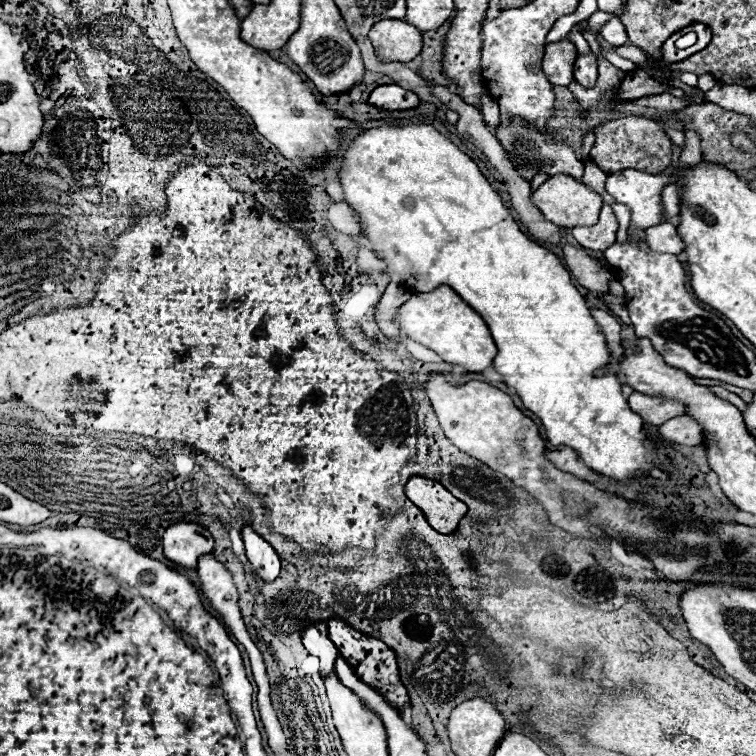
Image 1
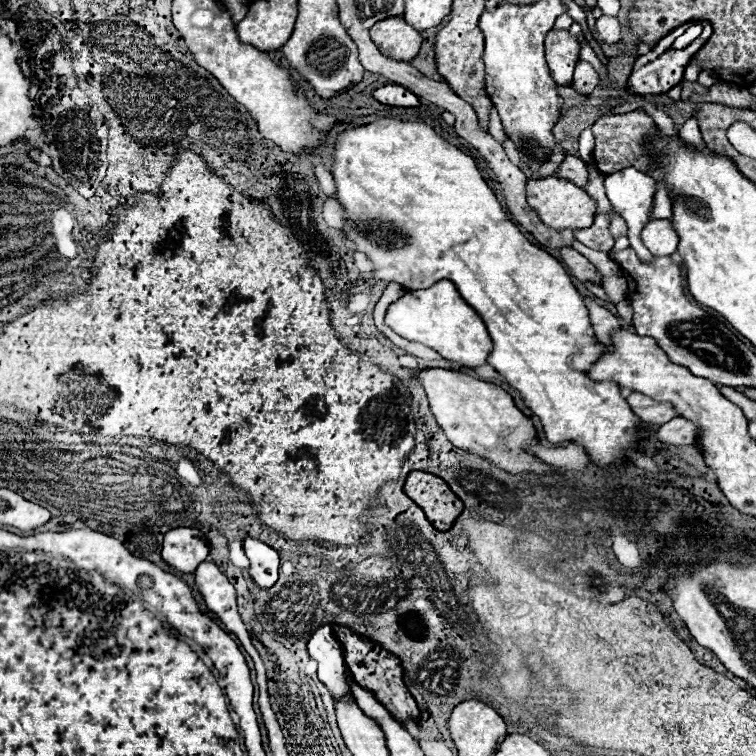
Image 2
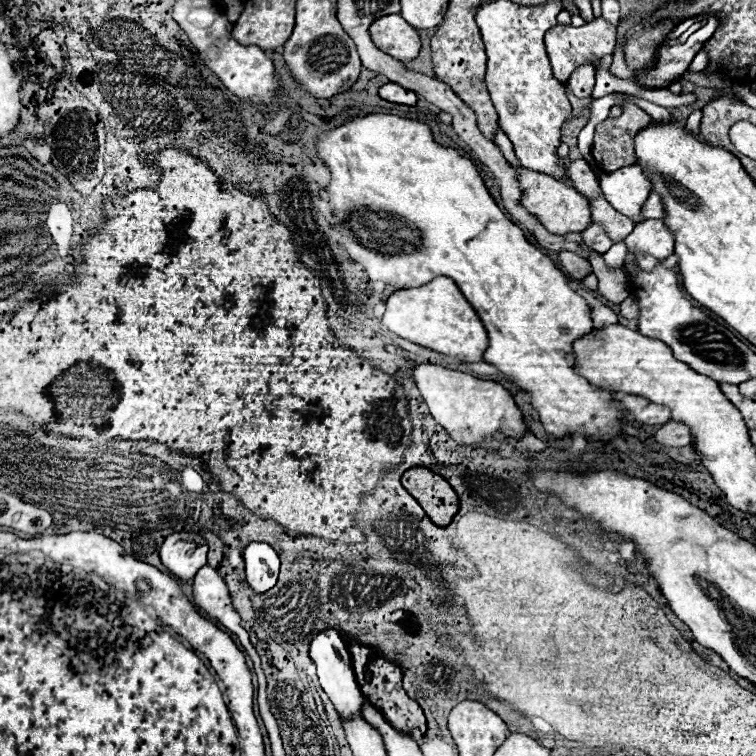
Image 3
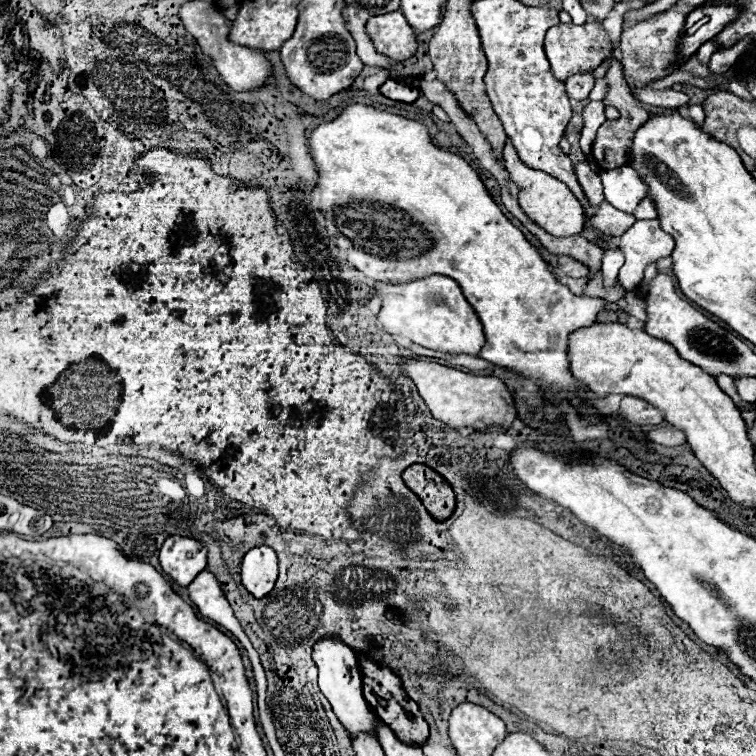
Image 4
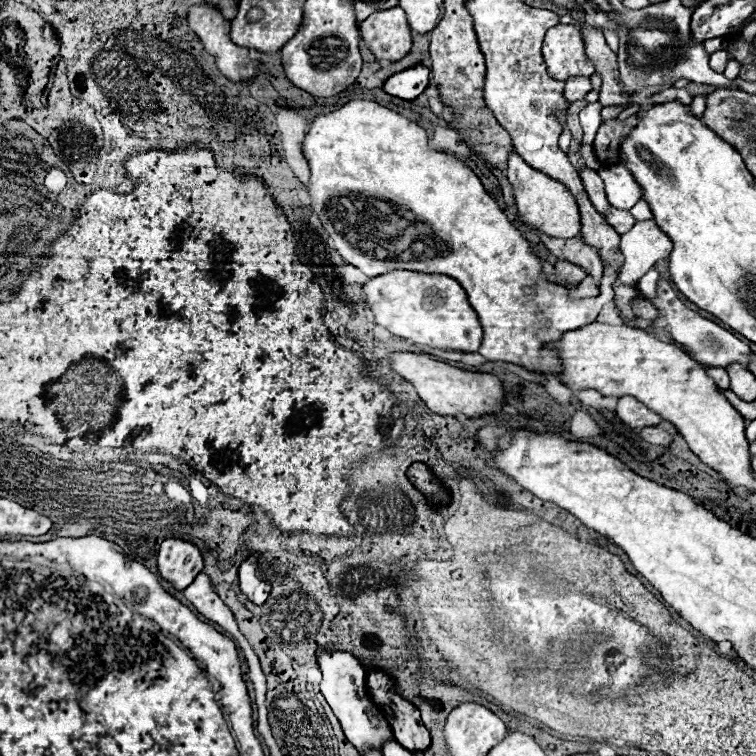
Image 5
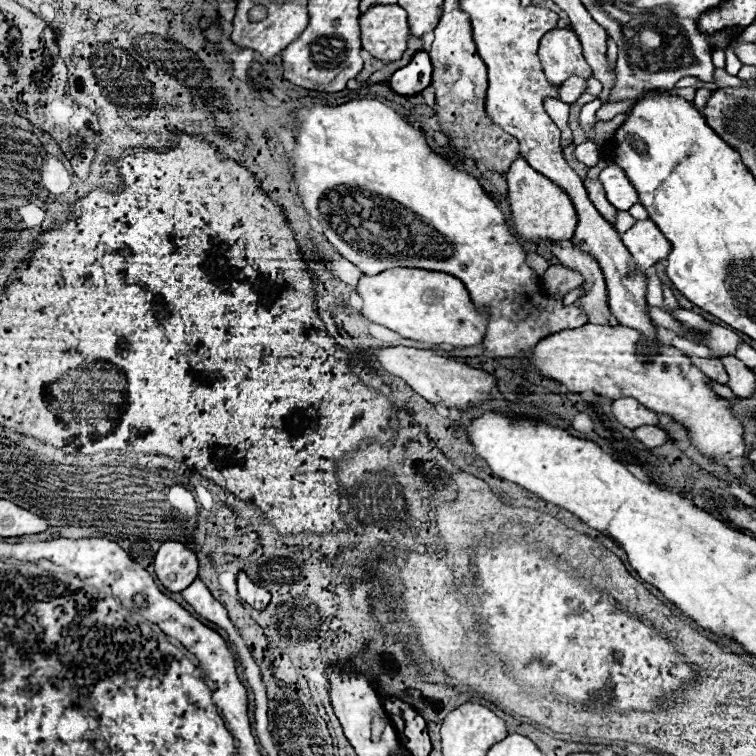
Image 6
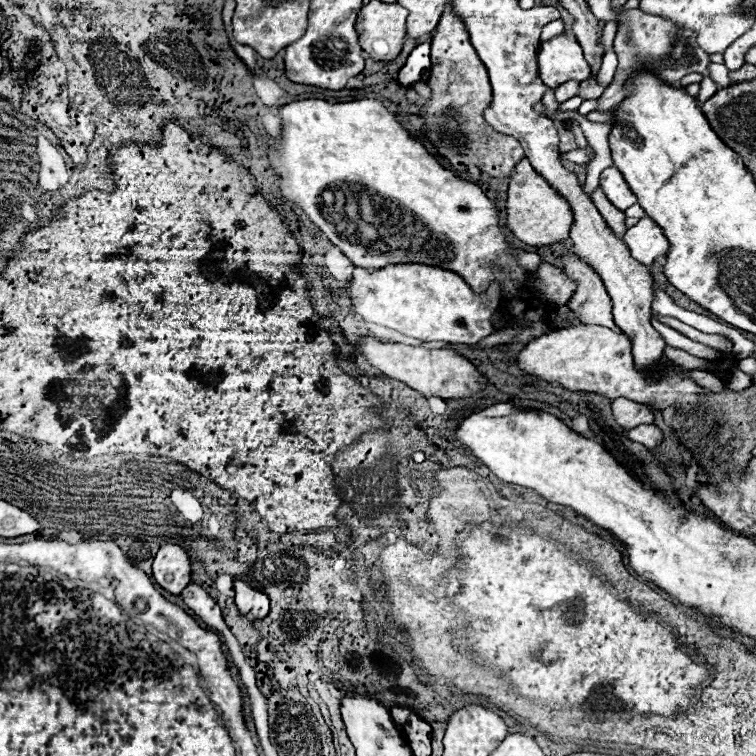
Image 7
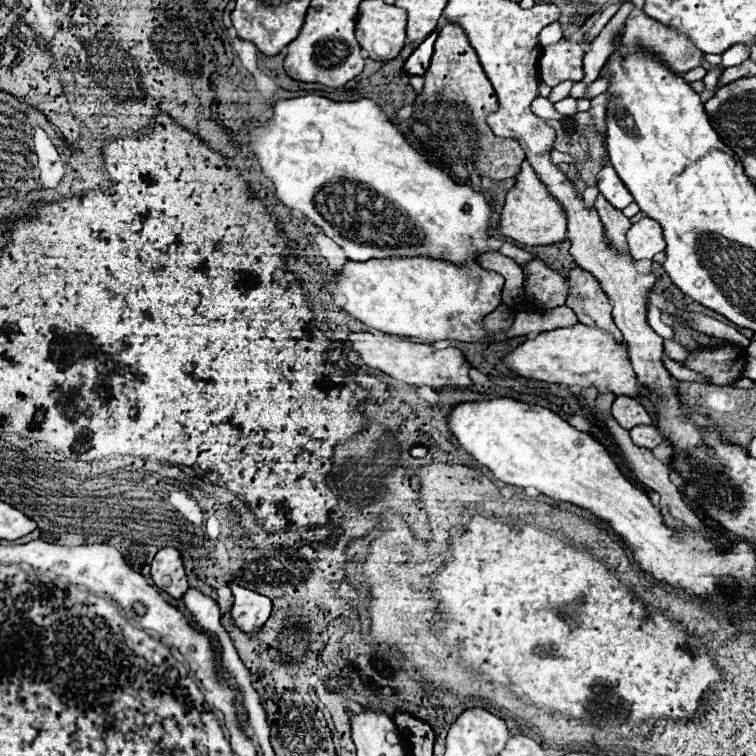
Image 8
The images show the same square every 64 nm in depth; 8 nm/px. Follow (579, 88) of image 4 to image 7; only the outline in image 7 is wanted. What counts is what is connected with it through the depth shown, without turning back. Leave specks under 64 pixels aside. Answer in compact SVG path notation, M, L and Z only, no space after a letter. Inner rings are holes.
M568 80L568 82L560 84L560 88L554 90L554 96L558 102L566 102L566 100L578 96L578 88L580 88L580 80Z

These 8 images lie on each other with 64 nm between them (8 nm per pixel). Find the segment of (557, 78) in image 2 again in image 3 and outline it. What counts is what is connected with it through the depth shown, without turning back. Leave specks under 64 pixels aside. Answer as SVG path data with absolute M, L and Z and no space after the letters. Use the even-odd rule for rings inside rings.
M602 16L594 18L594 22L588 22L580 28L554 26L546 32L546 46L548 46L548 58L550 58L550 64L552 64L552 72L562 84L568 82L568 76L578 66L590 64L590 56L602 58L606 54L612 54L614 44L616 44L616 26L610 26Z

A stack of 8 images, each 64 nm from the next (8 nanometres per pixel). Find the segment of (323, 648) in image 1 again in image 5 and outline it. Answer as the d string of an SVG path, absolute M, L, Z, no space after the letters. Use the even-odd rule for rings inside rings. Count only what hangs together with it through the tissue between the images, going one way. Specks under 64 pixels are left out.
M324 650L318 654L318 664L322 670L322 682L320 692L324 694L326 702L334 710L336 718L342 724L342 730L346 738L362 752L364 748L382 748L384 740L392 738L392 728L386 722L386 718L380 714L380 710L374 706L372 700L368 700L366 688L364 688L364 676L366 670L362 664L352 656L350 652L342 650Z

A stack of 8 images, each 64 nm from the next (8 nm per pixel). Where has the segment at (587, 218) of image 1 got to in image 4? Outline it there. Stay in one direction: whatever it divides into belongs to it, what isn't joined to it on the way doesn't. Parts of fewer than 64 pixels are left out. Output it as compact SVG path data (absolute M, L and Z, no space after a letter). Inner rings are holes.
M506 140L506 144L504 144L502 158L504 158L504 164L510 172L510 180L516 182L520 188L518 202L532 222L536 222L540 228L544 228L552 236L574 236L574 234L580 234L584 230L586 212L584 212L580 200L564 186L564 182L560 182L560 180L556 180L540 170L532 170L528 166L524 166L510 140Z

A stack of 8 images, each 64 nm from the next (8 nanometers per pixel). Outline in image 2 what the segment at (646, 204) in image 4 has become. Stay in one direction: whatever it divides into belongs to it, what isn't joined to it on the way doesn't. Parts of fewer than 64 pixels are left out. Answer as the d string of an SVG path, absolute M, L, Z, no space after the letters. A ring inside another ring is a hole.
M660 188L654 196L652 218L658 218L658 220L670 220L672 218L672 200L670 200L670 194L666 188Z

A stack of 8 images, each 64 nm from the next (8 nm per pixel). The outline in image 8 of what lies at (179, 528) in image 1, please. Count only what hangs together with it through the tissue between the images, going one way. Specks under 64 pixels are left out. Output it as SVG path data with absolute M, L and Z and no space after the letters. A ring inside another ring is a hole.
M162 548L152 560L152 580L158 588L162 588L172 598L182 598L182 594L188 590L188 580L184 572L182 556L176 548Z

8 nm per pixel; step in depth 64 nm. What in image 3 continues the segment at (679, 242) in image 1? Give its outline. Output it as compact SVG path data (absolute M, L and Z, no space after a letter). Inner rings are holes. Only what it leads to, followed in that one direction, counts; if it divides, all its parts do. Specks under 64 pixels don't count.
M644 220L630 232L630 236L624 238L624 242L632 254L642 250L658 260L674 254L674 236L664 226L664 220Z

